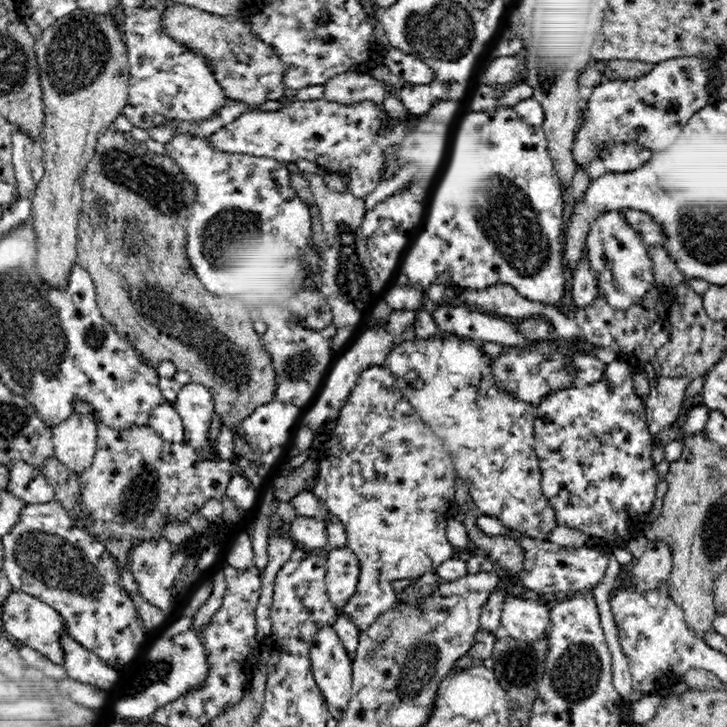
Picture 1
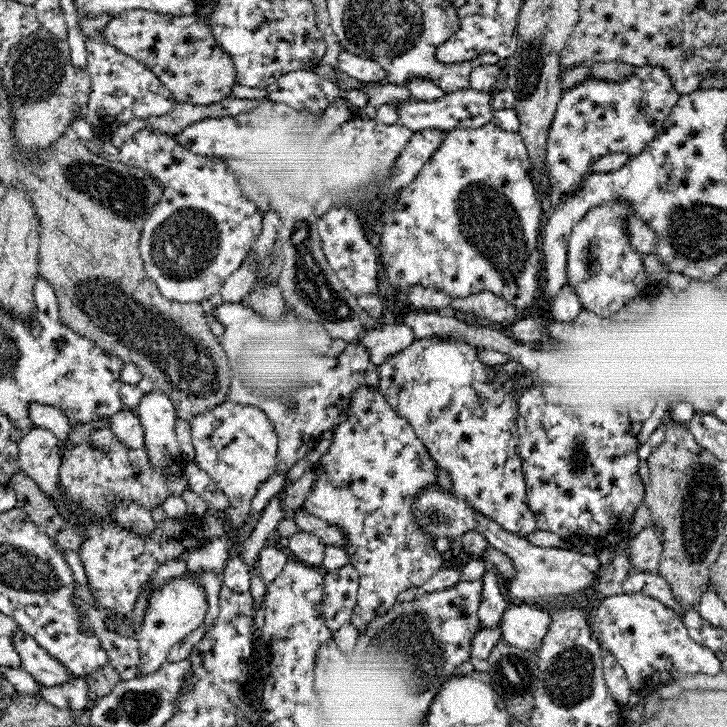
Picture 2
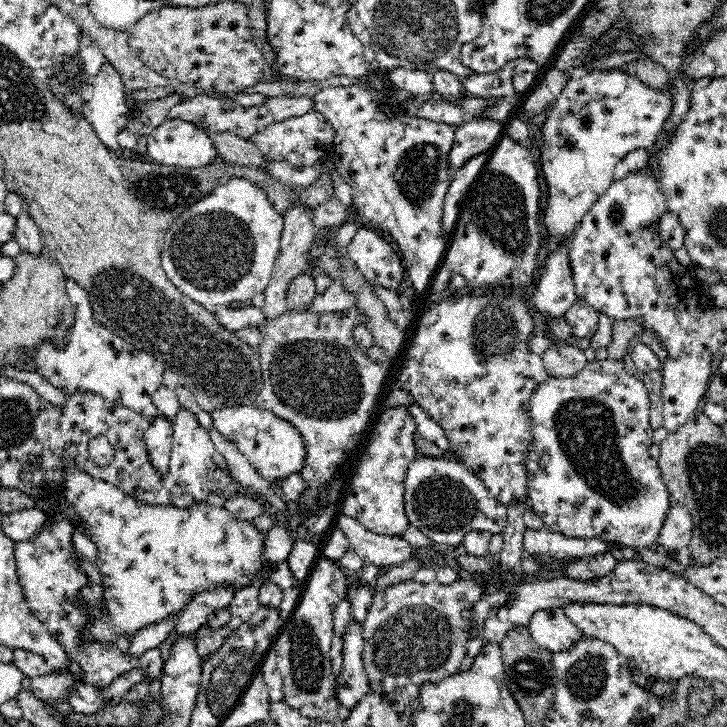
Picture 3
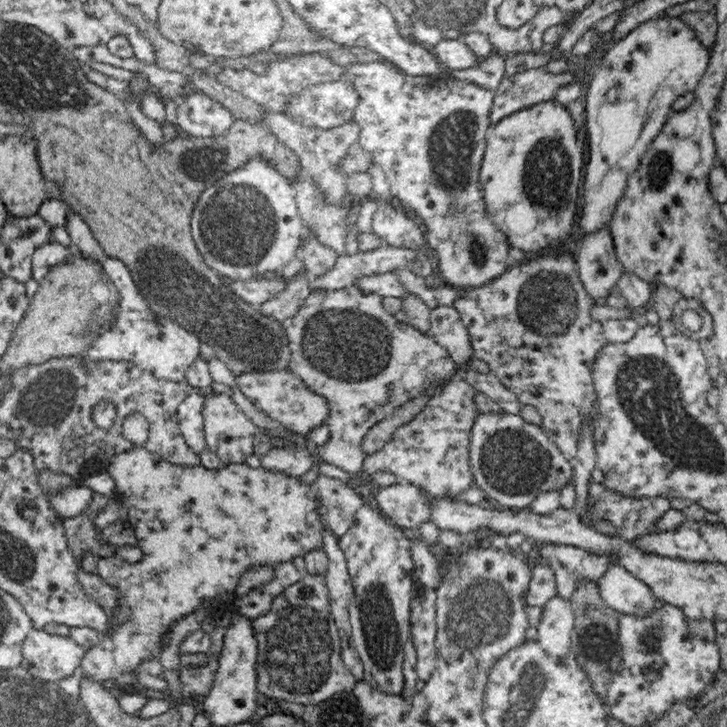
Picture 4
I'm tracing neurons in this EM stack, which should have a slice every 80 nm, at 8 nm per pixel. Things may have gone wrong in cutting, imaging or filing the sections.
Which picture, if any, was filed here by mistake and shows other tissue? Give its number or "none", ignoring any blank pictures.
none

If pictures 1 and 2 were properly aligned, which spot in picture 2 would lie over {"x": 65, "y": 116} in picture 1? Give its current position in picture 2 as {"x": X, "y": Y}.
{"x": 24, "y": 130}

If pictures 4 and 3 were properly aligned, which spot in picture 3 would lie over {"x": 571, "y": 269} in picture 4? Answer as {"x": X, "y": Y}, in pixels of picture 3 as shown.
{"x": 524, "y": 298}

